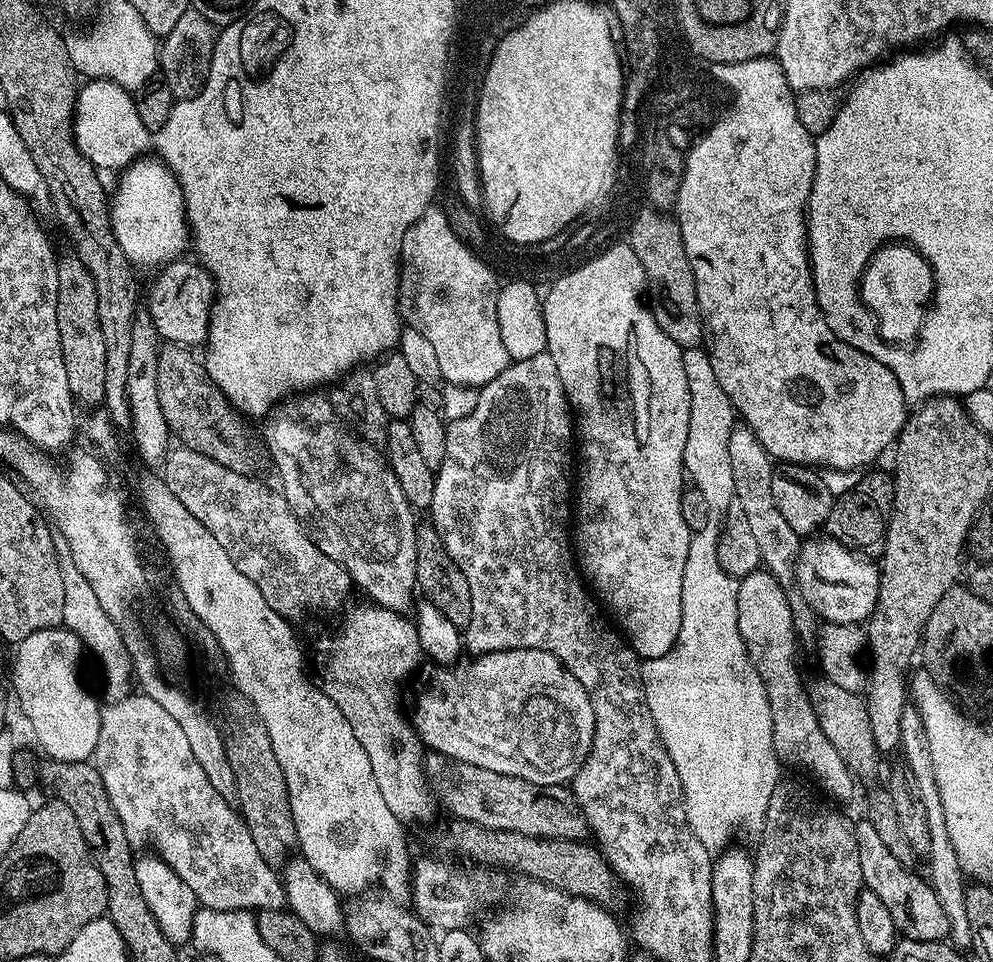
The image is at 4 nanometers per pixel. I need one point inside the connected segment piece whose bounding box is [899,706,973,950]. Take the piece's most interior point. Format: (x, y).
(948, 880)

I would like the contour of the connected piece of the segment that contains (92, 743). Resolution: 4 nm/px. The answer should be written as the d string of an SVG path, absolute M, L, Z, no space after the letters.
M47 628L30 634L30 638L22 638L15 645L16 657L12 660L12 688L16 691L16 700L40 743L43 754L49 760L62 762L91 761L98 746L98 730L100 729L101 705L84 689L80 681L80 652L82 645L78 637L68 628Z

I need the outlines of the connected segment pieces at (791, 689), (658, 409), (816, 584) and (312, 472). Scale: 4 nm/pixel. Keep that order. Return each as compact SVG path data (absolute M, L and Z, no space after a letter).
M767 570L739 577L738 634L742 634L748 661L754 666L758 678L762 678L766 698L770 702L772 741L781 765L801 768L806 775L813 776L833 796L833 801L848 800L852 796L853 774L846 762L842 762L842 754L834 750L830 738L826 738L822 726L818 726L818 714L814 714L814 706L810 706L806 680L796 669L798 636L792 630L788 598L789 593Z
M613 243L610 248L601 251L599 258L586 264L580 272L574 274L567 279L557 275L550 286L554 290L554 295L550 298L544 296L544 317L546 318L546 342L548 343L547 352L554 358L554 366L558 366L558 378L562 378L562 386L564 393L568 399L568 407L571 408L574 417L574 428L578 433L578 452L584 455L584 469L579 469L578 472L578 487L574 492L574 556L578 561L579 571L582 573L583 579L598 593L599 599L602 601L603 607L612 611L611 619L618 625L619 631L626 637L630 647L636 651L637 656L641 661L653 660L654 658L662 658L674 646L674 642L678 638L678 630L682 626L682 570L686 570L686 554L690 550L690 542L692 541L692 532L686 526L686 522L682 522L682 498L680 493L686 487L686 473L684 471L684 451L686 450L686 434L690 426L690 386L688 385L688 375L686 374L686 366L684 365L684 349L678 346L678 342L674 342L674 338L670 338L670 334L666 334L666 330L662 330L662 326L658 326L658 322L654 318L651 307L646 303L646 285L644 283L644 271L642 270L642 262L638 262L638 254L634 254L634 250L630 245L622 245Z
M808 538L801 543L796 559L798 595L802 597L821 621L829 624L863 625L878 602L880 569L867 560L867 555L853 550L839 540Z
M296 394L276 405L267 417L262 440L271 463L280 471L282 491L290 510L300 523L310 529L316 545L334 558L350 574L353 583L364 587L369 601L404 614L413 607L412 595L417 595L418 550L416 549L417 513L402 494L398 478L394 478L385 453L375 444L361 440L332 409L327 395Z

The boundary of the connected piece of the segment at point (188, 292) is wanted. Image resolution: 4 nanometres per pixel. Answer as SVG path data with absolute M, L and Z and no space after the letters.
M181 258L163 265L155 276L156 281L148 292L146 311L157 335L165 343L178 344L189 350L195 349L195 344L203 345L208 339L212 301L216 299L216 284L211 274L195 259Z

